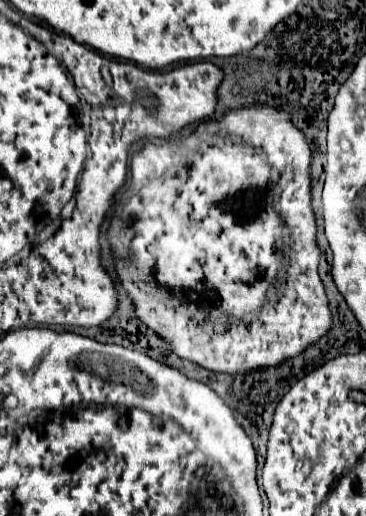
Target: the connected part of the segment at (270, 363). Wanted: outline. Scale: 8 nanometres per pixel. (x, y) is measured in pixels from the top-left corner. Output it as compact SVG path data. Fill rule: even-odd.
M253 102L249 106L239 106L235 110L229 110L221 120L201 122L191 134L179 140L163 142L163 144L147 142L141 150L133 152L129 180L131 180L129 188L117 196L117 202L111 212L111 228L119 230L119 240L129 250L127 260L121 254L124 253L123 251L113 250L113 257L117 260L117 278L120 282L123 281L121 284L135 306L135 316L141 322L145 322L145 326L151 328L159 338L163 338L169 344L169 350L175 352L179 358L189 360L211 372L249 374L249 372L281 366L285 360L299 356L309 346L317 344L317 340L321 340L331 330L333 318L331 318L329 300L325 296L325 288L319 276L321 250L315 240L315 214L311 208L311 148L307 144L305 132L293 124L291 112L275 104ZM129 266L133 270L135 266L143 270L141 282L133 282L131 273L128 271ZM285 268L289 270L289 278L279 282L273 288L273 284L279 280L279 274Z

